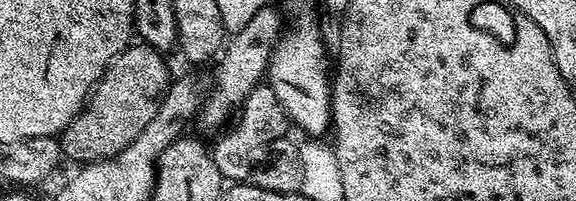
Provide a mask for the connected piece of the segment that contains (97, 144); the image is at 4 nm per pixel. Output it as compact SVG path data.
M144 42L130 43L107 66L101 81L94 84L88 100L85 101L81 113L60 133L61 150L66 157L77 162L108 160L110 156L119 154L139 134L143 134L143 126L155 118L155 110L169 89L171 75L169 64L164 55Z

